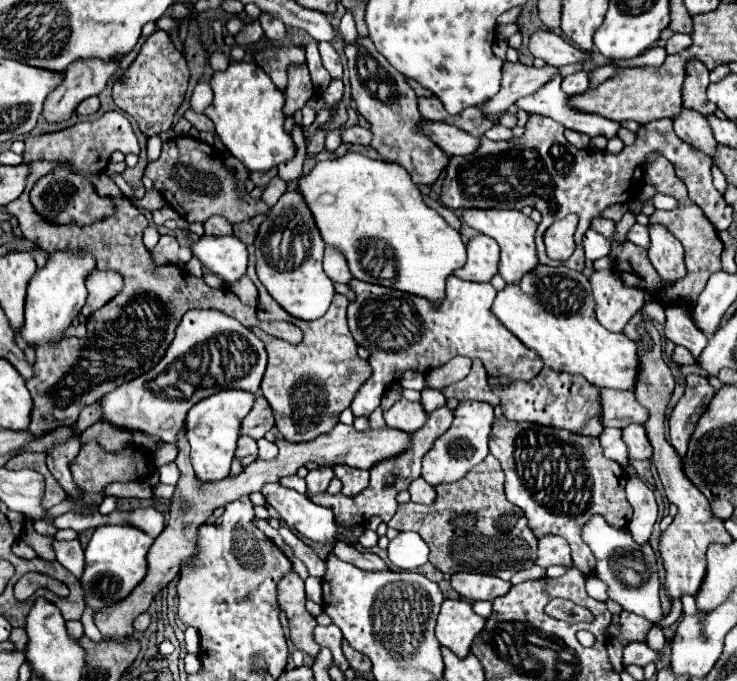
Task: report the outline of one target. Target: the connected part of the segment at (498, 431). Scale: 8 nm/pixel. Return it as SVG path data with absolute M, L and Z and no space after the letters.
M505 418L495 420L489 452L503 466L507 500L525 512L535 536L563 536L571 546L575 568L583 574L593 574L595 556L583 542L581 528L593 514L601 514L607 524L615 528L625 528L629 524L633 508L625 498L627 472L617 462L603 456L597 438L531 422L509 422Z

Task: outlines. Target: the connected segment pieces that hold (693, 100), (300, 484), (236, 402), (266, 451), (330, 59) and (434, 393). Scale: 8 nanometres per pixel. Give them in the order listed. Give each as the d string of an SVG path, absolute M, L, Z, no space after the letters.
M691 60L691 64L687 64L687 80L683 84L683 106L703 116L713 114L717 108L707 100L707 86L709 70L703 64L699 64L699 60Z
M285 476L285 478L281 480L281 484L287 486L287 488L291 488L291 490L297 490L297 492L301 492L301 494L307 494L305 480L299 478L299 476Z
M223 390L201 400L189 410L185 426L187 426L189 444L191 444L191 464L193 464L195 476L201 482L217 482L229 476L231 460L235 456L235 448L239 440L241 420L253 408L255 398L257 398L255 394L245 390Z
M261 438L257 440L258 445L258 457L263 460L271 460L271 458L275 458L276 452L278 452L278 447L269 442L265 438Z
M319 42L319 52L321 52L321 58L323 58L323 66L331 74L331 78L341 80L343 78L343 64L341 64L341 58L335 52L335 48L331 44Z
M425 388L425 390L421 392L421 404L423 404L425 412L429 414L429 412L433 412L435 408L439 408L439 406L443 406L443 404L445 404L445 396L441 394L441 390Z

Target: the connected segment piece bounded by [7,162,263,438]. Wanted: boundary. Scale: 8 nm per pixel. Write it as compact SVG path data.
M31 162L27 190L23 192L23 196L19 196L19 200L13 200L7 206L7 212L17 216L19 228L23 230L25 238L39 240L39 248L47 254L53 254L57 250L91 252L97 258L97 270L119 270L125 280L125 288L109 304L87 318L87 334L91 336L67 340L63 338L59 342L43 344L37 348L37 376L27 382L35 404L29 430L37 438L43 438L57 428L75 428L77 416L85 406L95 404L95 400L103 398L117 386L155 368L173 342L175 330L187 310L215 308L219 312L225 312L227 316L233 316L247 328L263 326L263 322L259 322L255 316L255 308L245 306L227 288L213 290L203 282L203 278L187 274L177 264L157 266L151 260L151 252L145 246L139 246L141 232L147 228L147 218L129 200L123 200L123 192L107 174L93 176L91 184L99 196L103 194L113 198L115 212L111 216L89 226L57 226L41 218L29 200L29 192L37 180L45 174L51 174L55 166L55 162Z

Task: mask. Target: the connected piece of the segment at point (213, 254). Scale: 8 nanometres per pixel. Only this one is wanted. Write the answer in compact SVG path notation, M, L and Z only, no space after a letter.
M203 236L191 246L193 254L225 282L239 280L247 270L247 246L237 236Z

